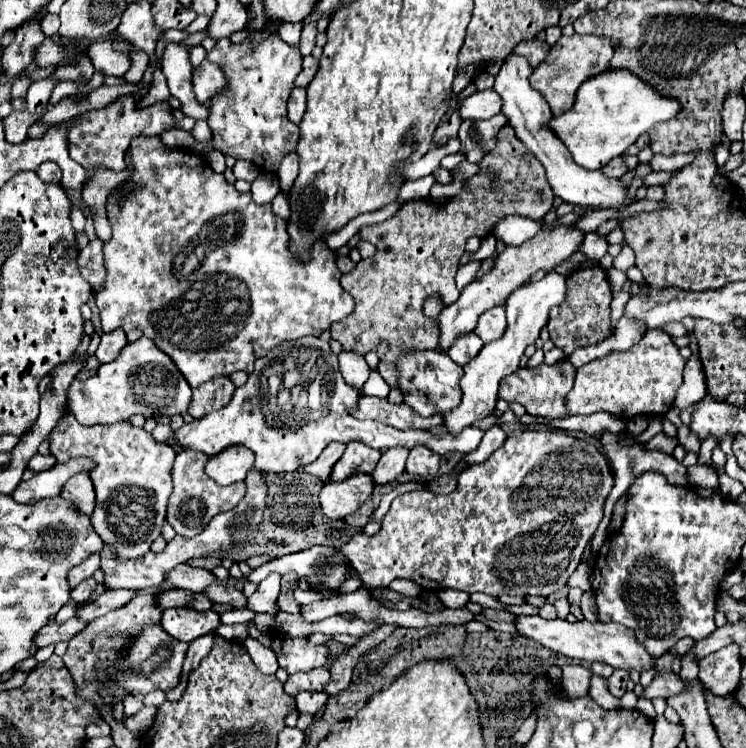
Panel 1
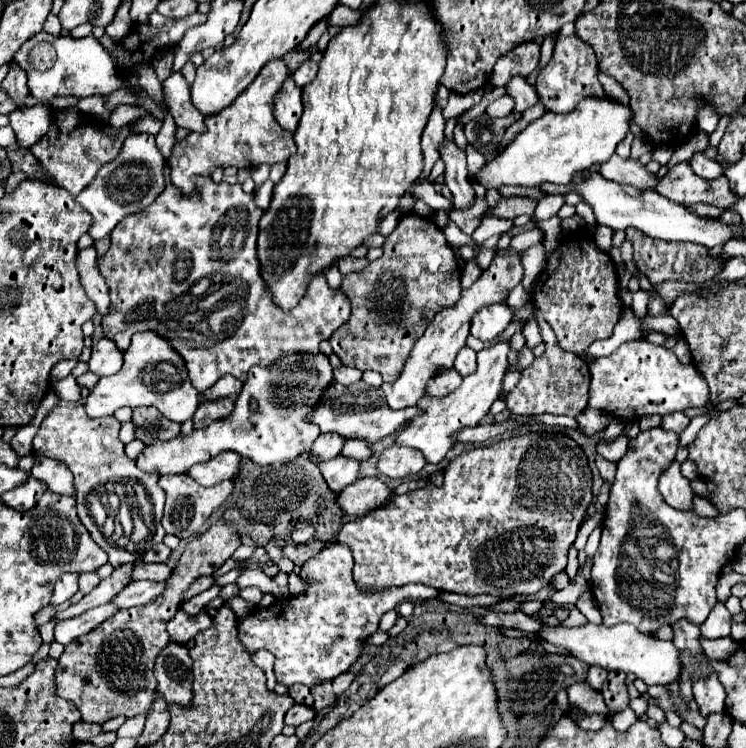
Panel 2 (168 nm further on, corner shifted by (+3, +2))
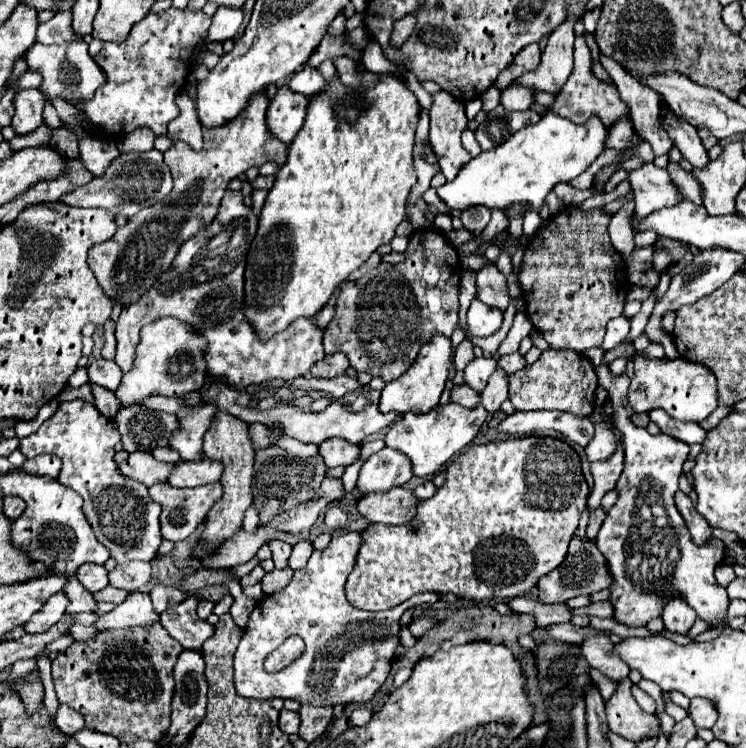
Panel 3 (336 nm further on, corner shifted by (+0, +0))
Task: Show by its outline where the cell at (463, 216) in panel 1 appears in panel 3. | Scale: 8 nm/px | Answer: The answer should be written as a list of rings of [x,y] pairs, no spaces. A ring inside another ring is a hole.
[[[420,230],[410,236],[410,246],[406,250],[406,260],[400,264],[382,262],[376,270],[356,282],[344,282],[340,294],[336,296],[336,314],[324,330],[324,350],[326,354],[344,352],[358,372],[368,372],[384,382],[400,378],[416,360],[420,348],[430,342],[432,336],[444,334],[452,336],[458,324],[458,282],[460,282],[460,262],[458,252],[448,244],[448,240],[438,230]]]

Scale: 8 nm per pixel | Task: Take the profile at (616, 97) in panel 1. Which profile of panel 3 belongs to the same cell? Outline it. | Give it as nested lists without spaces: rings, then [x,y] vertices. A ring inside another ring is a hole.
[[[548,110],[538,124],[518,130],[504,144],[472,158],[452,182],[438,188],[438,196],[450,212],[462,212],[470,206],[506,210],[508,206],[522,202],[532,204],[538,212],[546,194],[556,184],[570,182],[598,158],[598,154],[604,150],[606,136],[608,130],[602,126],[600,118],[590,118],[586,124],[578,126]]]

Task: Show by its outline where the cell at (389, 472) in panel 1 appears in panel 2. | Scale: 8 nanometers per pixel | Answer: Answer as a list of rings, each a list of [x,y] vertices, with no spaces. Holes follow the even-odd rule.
[[[503,340],[491,348],[483,348],[477,352],[477,370],[469,376],[463,378],[461,386],[451,392],[449,396],[445,396],[445,400],[437,400],[437,398],[421,398],[417,402],[417,406],[421,410],[425,410],[425,414],[415,416],[409,424],[409,428],[405,428],[399,436],[397,436],[397,444],[421,450],[424,456],[427,456],[427,462],[431,464],[439,464],[445,454],[451,448],[451,436],[465,426],[477,426],[481,422],[481,418],[489,412],[491,404],[499,398],[499,394],[503,392],[503,378],[507,374],[509,362],[507,362],[507,354],[511,352],[511,344],[509,340]]]

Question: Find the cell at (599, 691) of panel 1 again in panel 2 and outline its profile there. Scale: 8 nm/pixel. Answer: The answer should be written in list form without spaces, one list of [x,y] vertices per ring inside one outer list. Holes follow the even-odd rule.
[[[579,682],[569,686],[569,704],[581,708],[585,714],[605,714],[609,716],[609,706],[605,704],[599,690],[591,688],[589,682]]]

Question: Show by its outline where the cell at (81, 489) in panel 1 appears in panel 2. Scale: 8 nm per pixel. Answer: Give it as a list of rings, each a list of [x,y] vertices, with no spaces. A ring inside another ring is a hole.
[[[37,454],[33,458],[35,458],[35,464],[31,474],[37,480],[45,482],[51,492],[57,492],[61,496],[73,496],[73,492],[77,492],[73,484],[73,472],[69,472],[65,464],[61,464],[59,460],[37,456]]]

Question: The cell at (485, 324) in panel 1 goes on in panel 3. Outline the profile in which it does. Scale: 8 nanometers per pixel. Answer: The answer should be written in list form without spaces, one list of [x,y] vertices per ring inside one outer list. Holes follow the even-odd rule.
[[[476,298],[467,311],[467,328],[472,336],[490,336],[502,326],[502,318],[498,308],[486,306]]]

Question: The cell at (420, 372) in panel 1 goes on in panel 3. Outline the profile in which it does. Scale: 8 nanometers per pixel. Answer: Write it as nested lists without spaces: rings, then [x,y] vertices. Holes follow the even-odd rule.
[[[454,386],[452,388],[452,402],[470,408],[470,406],[478,406],[480,404],[480,394],[476,394],[472,388],[468,386]]]

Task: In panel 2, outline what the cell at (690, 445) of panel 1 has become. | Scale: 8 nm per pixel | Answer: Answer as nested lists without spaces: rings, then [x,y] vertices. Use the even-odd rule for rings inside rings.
[[[673,412],[673,414],[663,416],[663,424],[661,424],[661,428],[663,428],[663,430],[673,430],[673,432],[681,434],[681,432],[687,428],[687,424],[689,424],[689,418],[687,418],[685,414],[681,414],[681,412]]]

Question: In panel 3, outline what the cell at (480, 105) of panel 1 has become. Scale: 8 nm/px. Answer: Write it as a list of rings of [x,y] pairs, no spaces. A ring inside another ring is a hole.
[[[514,82],[502,92],[500,104],[506,110],[528,110],[534,104],[534,88],[520,86]]]

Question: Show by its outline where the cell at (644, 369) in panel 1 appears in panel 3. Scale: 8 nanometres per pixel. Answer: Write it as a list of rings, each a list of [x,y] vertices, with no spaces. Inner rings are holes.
[[[634,358],[634,378],[630,382],[628,402],[634,412],[650,412],[654,408],[666,410],[668,416],[684,422],[702,422],[718,406],[718,384],[716,376],[702,364],[688,362],[684,358]]]

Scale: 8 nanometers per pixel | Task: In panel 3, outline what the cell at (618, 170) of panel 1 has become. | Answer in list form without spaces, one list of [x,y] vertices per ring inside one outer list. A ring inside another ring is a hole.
[[[644,164],[642,168],[632,170],[628,180],[634,190],[636,218],[646,218],[654,210],[674,206],[676,202],[684,200],[668,172],[664,168],[656,168],[654,164]]]

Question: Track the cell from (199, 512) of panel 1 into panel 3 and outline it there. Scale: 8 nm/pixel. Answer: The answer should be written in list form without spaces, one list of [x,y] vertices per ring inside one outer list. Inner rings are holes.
[[[162,482],[162,484],[154,484],[152,488],[148,488],[148,494],[150,498],[154,498],[154,502],[162,506],[162,512],[160,512],[162,538],[170,542],[180,542],[180,540],[186,540],[204,522],[212,504],[220,500],[222,486],[220,482],[214,482],[214,484],[196,486],[196,488],[172,488],[170,484]]]

